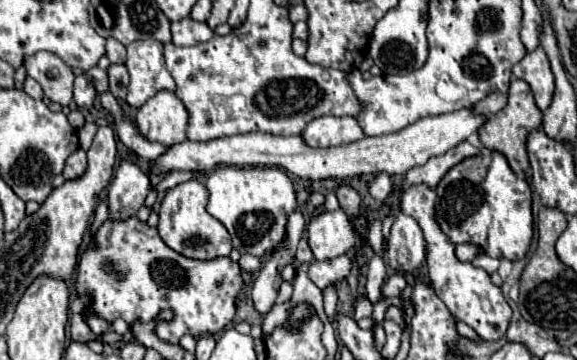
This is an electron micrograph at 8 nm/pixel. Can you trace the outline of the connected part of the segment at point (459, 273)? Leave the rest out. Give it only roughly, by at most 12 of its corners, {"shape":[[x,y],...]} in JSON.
{"shape":[[411,186],[401,212],[427,246],[427,278],[483,340],[505,336],[511,306],[483,268],[461,262],[435,220],[435,192]]}

